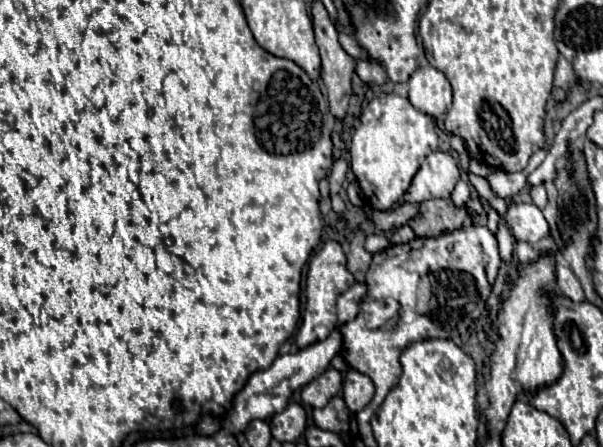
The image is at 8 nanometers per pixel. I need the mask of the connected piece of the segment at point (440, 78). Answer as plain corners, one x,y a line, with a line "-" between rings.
419,68
409,80
409,100
417,110
439,118
451,106
451,84
437,68

